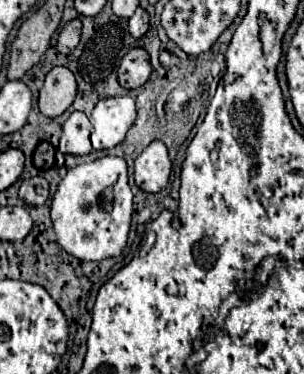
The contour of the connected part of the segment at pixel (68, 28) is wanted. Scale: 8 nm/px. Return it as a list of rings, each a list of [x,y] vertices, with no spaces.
[[[73,19],[61,29],[59,39],[57,39],[57,51],[65,55],[71,53],[79,45],[79,37],[81,37],[81,21]]]

